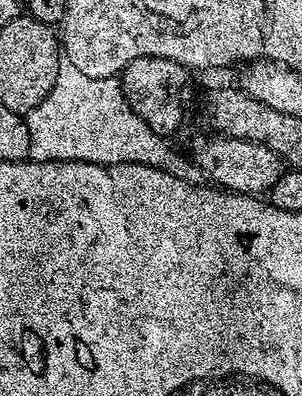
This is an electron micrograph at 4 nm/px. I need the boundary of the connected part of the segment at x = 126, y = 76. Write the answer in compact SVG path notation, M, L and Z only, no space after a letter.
M141 58L132 60L122 69L120 81L122 91L128 100L128 104L156 132L159 136L170 136L182 126L186 118L186 109L194 98L195 75L189 69L176 60L164 60L163 58Z

